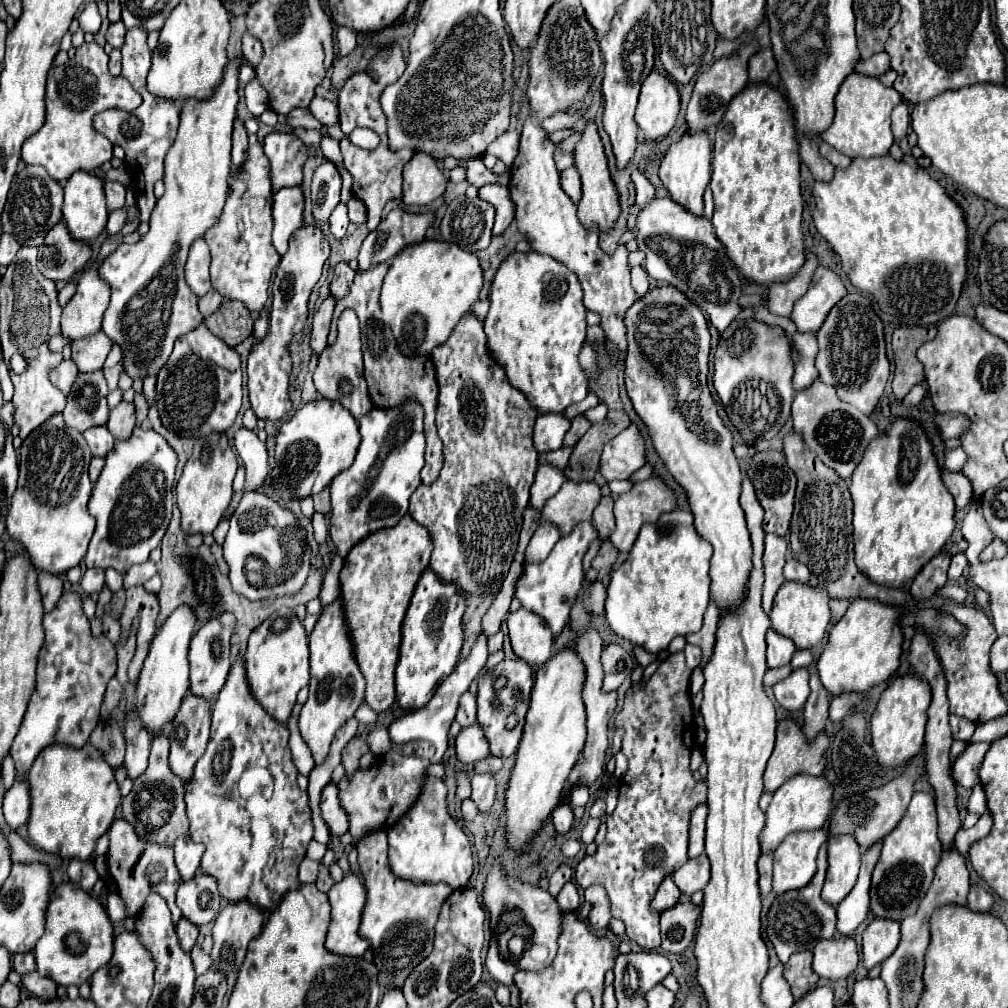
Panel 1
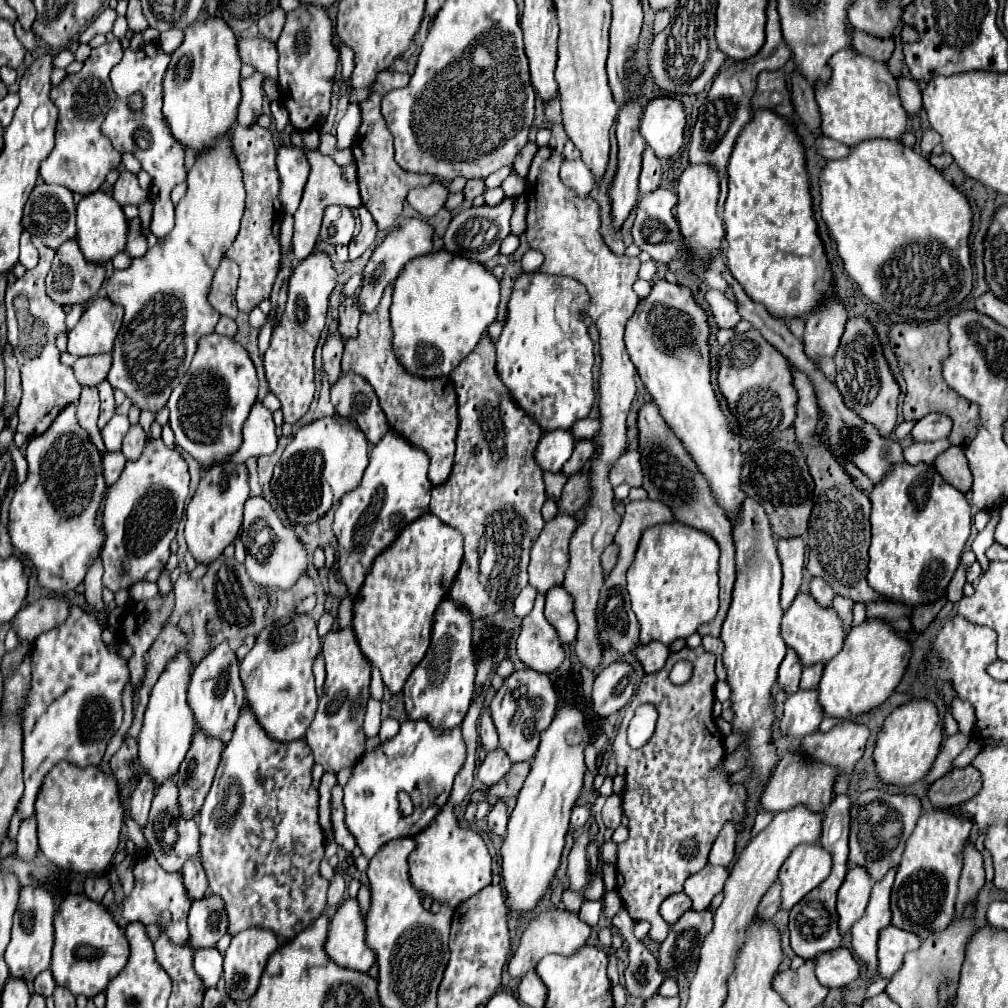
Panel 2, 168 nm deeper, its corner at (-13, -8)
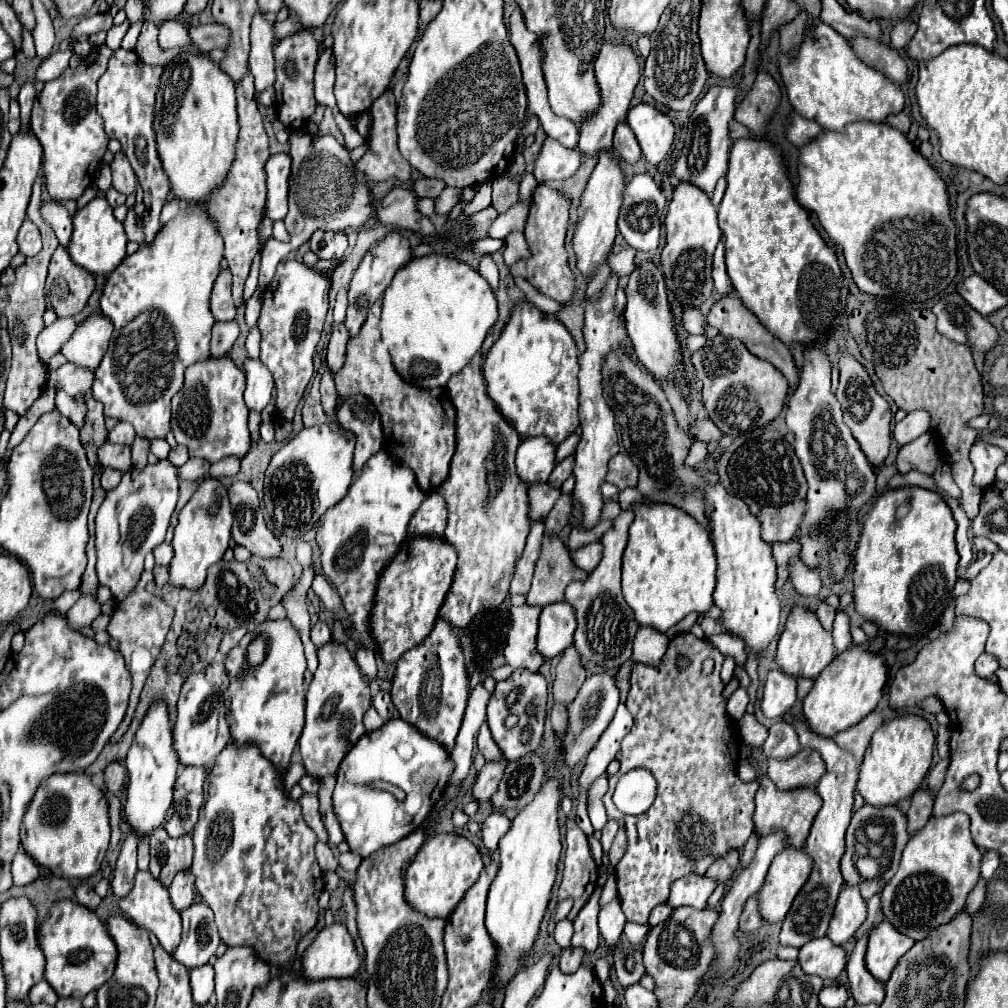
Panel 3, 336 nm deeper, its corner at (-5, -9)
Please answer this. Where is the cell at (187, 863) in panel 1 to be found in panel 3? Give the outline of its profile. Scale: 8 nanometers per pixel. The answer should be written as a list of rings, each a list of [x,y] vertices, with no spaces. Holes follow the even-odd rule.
[[[190,869],[180,871],[180,873],[174,877],[172,885],[168,887],[168,893],[170,893],[170,899],[172,899],[174,909],[182,911],[182,909],[186,909],[186,907],[192,905],[192,901],[194,901],[194,897],[196,897],[196,887],[194,887],[194,883],[192,883],[192,873],[190,873]]]

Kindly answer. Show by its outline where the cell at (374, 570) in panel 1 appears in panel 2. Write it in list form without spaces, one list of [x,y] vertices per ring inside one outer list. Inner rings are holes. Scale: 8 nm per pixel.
[[[424,514],[406,526],[400,536],[384,550],[366,576],[354,600],[352,628],[370,664],[380,668],[386,688],[398,694],[406,676],[424,658],[430,644],[434,612],[448,596],[464,556],[462,534],[444,524],[434,514]]]

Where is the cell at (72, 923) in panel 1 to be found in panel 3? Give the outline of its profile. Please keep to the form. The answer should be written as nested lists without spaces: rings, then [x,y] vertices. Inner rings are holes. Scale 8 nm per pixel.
[[[64,899],[52,905],[46,921],[40,925],[38,941],[46,957],[44,977],[58,993],[58,997],[82,999],[90,991],[102,987],[114,973],[114,965],[118,959],[114,939],[94,911],[88,911],[88,907],[80,907],[80,903],[72,899]]]

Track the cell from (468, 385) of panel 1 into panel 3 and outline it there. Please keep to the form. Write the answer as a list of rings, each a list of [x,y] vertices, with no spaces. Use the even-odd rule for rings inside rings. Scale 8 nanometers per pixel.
[[[476,353],[458,375],[452,375],[452,379],[448,379],[446,387],[456,407],[456,451],[450,463],[450,473],[446,481],[436,489],[436,493],[444,497],[448,507],[448,523],[444,537],[454,543],[458,551],[458,565],[446,601],[440,607],[440,617],[452,623],[454,627],[466,627],[480,611],[500,607],[504,597],[508,595],[510,583],[516,573],[516,563],[524,551],[526,535],[530,531],[530,503],[528,483],[518,477],[514,465],[520,435],[502,417],[496,403],[486,393],[486,381],[482,375],[482,355]]]

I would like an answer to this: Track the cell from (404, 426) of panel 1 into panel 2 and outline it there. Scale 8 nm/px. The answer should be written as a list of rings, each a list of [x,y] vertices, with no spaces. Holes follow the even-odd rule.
[[[388,432],[382,442],[372,448],[370,464],[360,486],[344,494],[332,524],[332,532],[338,542],[338,572],[350,596],[358,596],[374,558],[398,538],[400,530],[430,512],[432,482],[426,474],[428,456],[420,448],[410,446],[404,438],[398,438],[394,432]],[[386,522],[392,522],[394,526],[386,526]]]

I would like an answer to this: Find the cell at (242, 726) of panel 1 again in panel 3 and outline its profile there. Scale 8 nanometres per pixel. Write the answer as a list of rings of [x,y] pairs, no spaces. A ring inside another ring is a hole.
[[[228,743],[228,747],[220,753],[220,763],[222,763],[222,775],[216,777],[206,793],[206,799],[202,809],[199,812],[198,823],[192,832],[192,840],[194,845],[194,856],[190,871],[196,877],[196,891],[200,893],[202,901],[214,911],[216,917],[216,925],[218,925],[218,933],[222,943],[226,943],[228,947],[236,947],[236,945],[250,945],[254,947],[254,951],[268,963],[274,963],[276,967],[284,967],[292,961],[292,957],[296,955],[296,947],[300,943],[302,937],[306,937],[316,921],[318,921],[318,897],[320,891],[324,889],[324,879],[322,879],[322,871],[316,863],[314,857],[314,845],[316,845],[316,835],[314,831],[306,825],[304,817],[302,817],[302,807],[300,801],[294,801],[288,797],[288,793],[284,791],[284,771],[274,769],[272,763],[268,763],[268,759],[264,759],[260,755],[260,749],[252,743],[244,743],[240,747],[236,747],[236,743]]]

